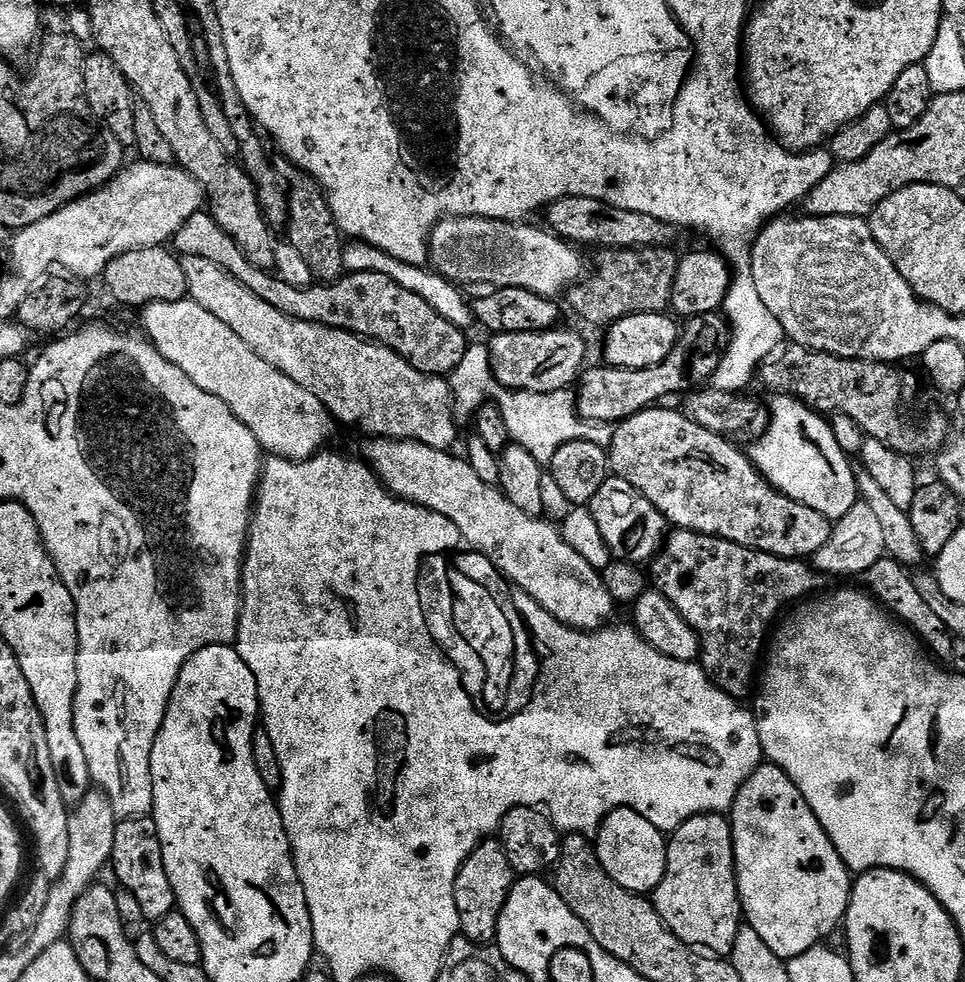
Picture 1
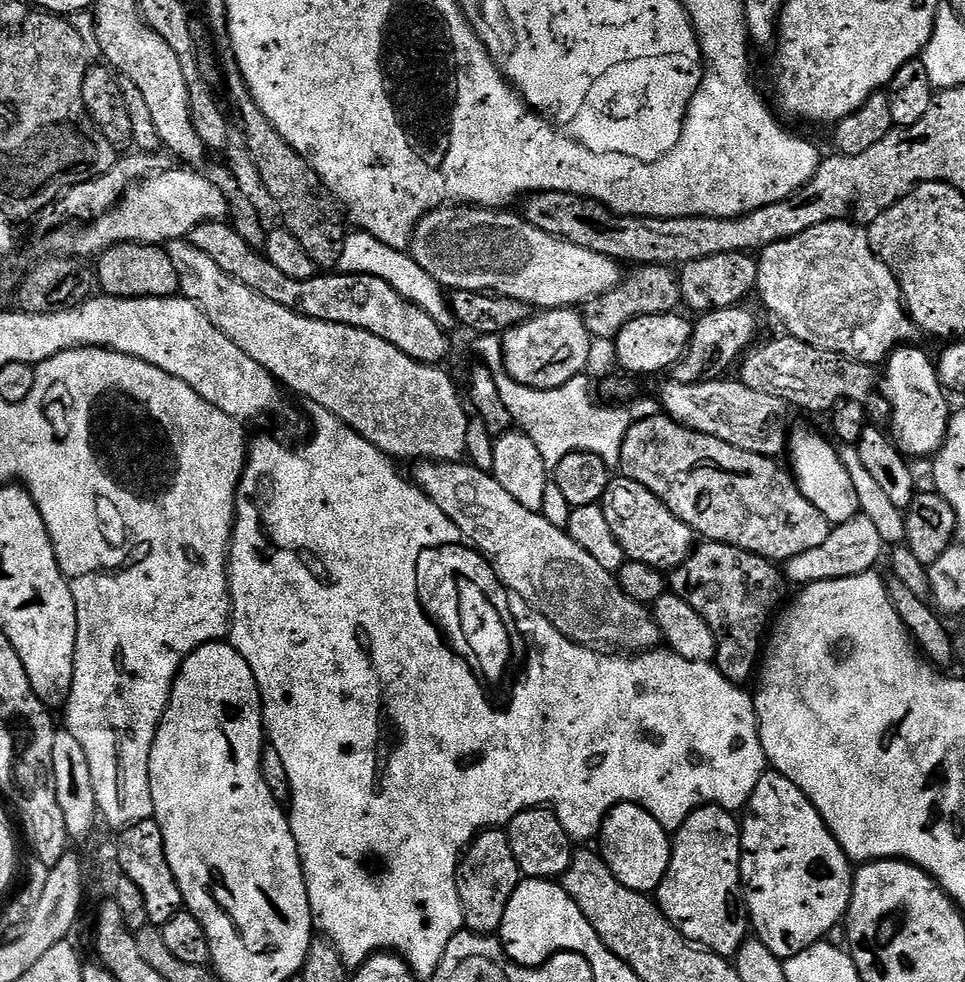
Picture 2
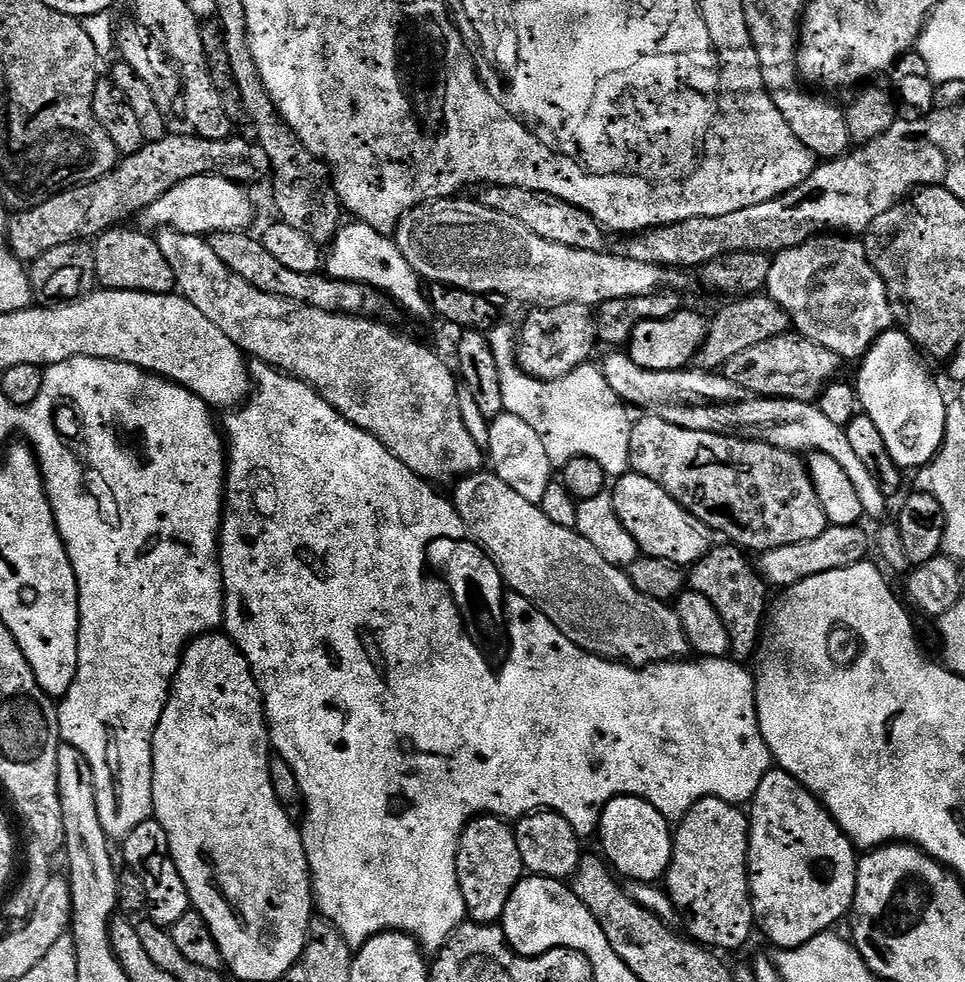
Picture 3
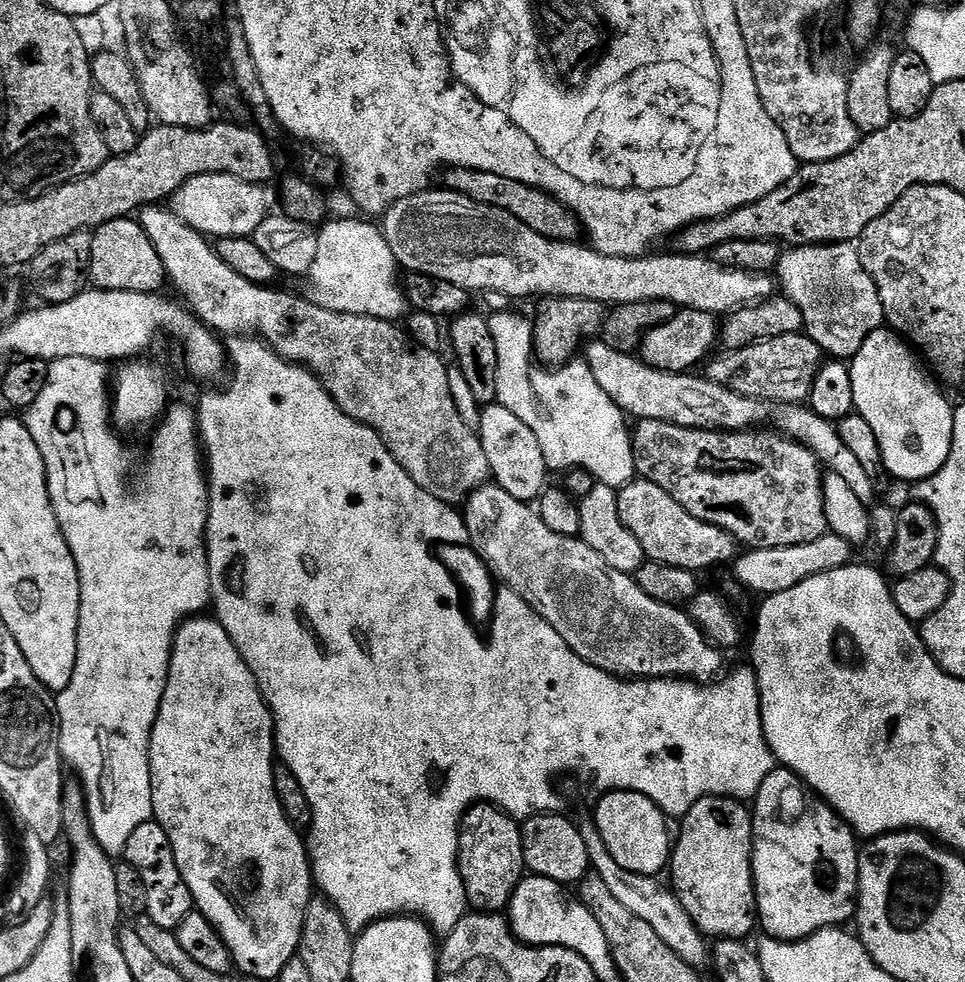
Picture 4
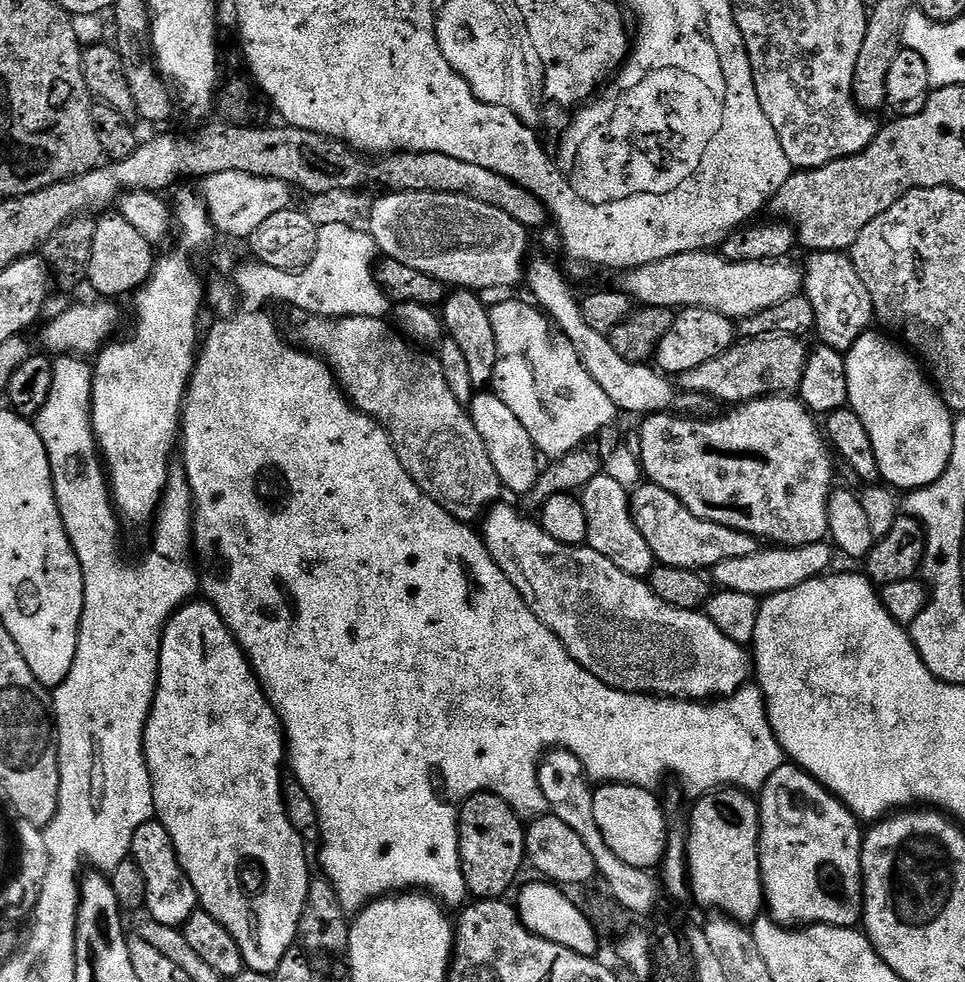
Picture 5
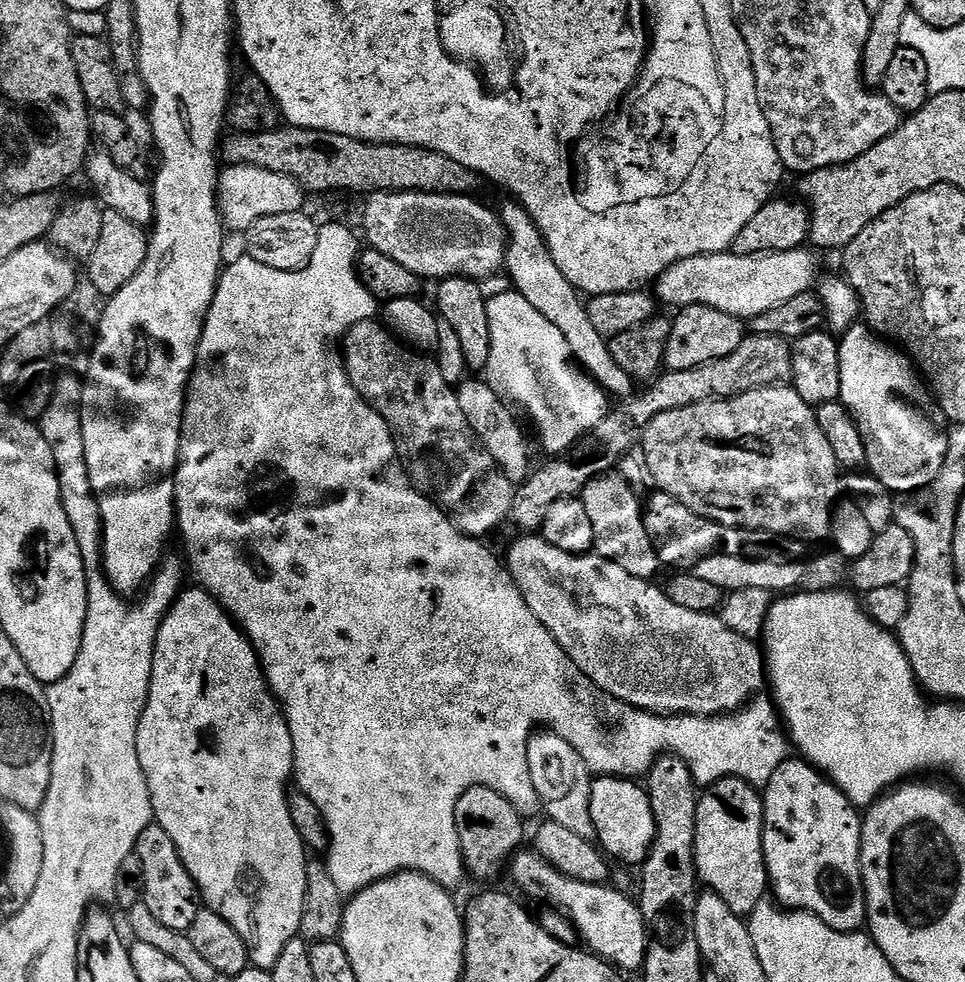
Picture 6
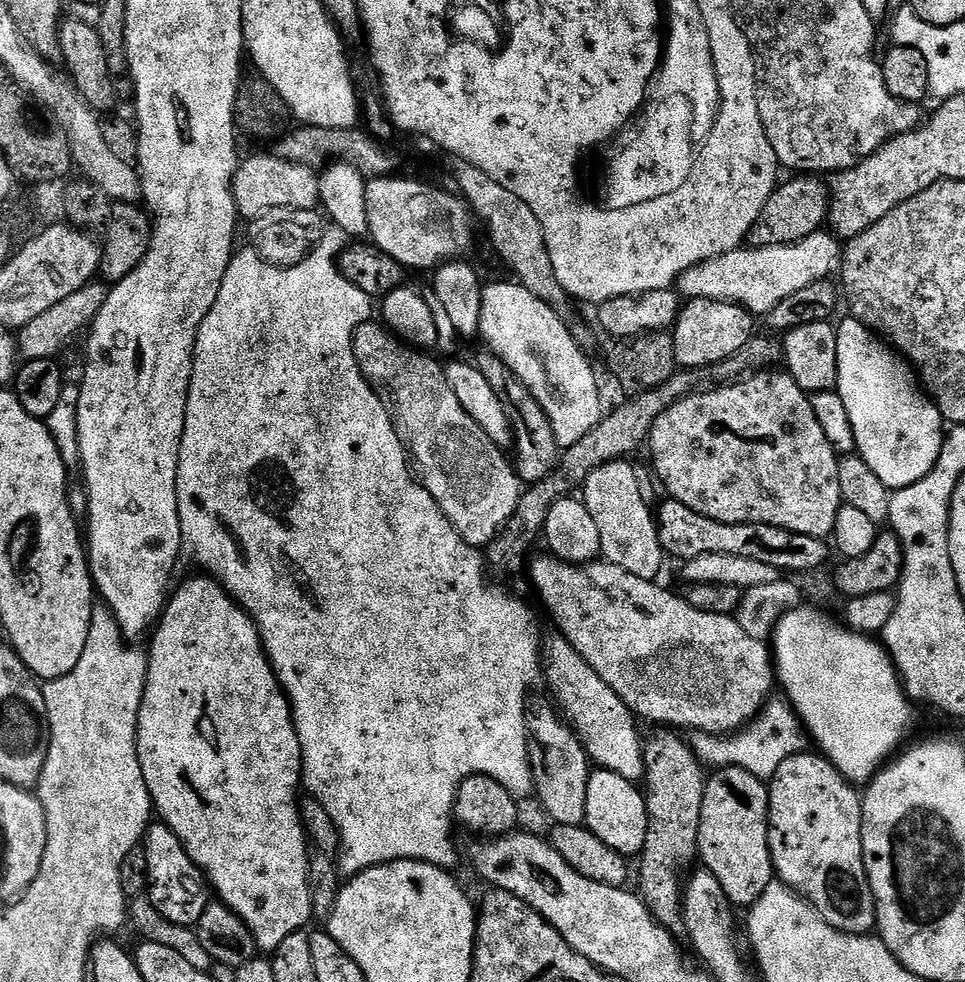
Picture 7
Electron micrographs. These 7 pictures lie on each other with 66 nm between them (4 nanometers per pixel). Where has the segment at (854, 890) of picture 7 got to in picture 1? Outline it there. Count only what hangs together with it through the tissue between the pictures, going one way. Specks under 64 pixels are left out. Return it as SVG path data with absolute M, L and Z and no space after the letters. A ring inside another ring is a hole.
M761 763L750 778L738 790L730 813L732 841L736 859L736 885L740 895L740 911L747 927L753 928L784 961L817 947L835 928L843 925L852 897L853 873L842 862L834 842L822 830L822 822L814 818L814 810L806 806L802 790L790 782L790 778L776 764Z

